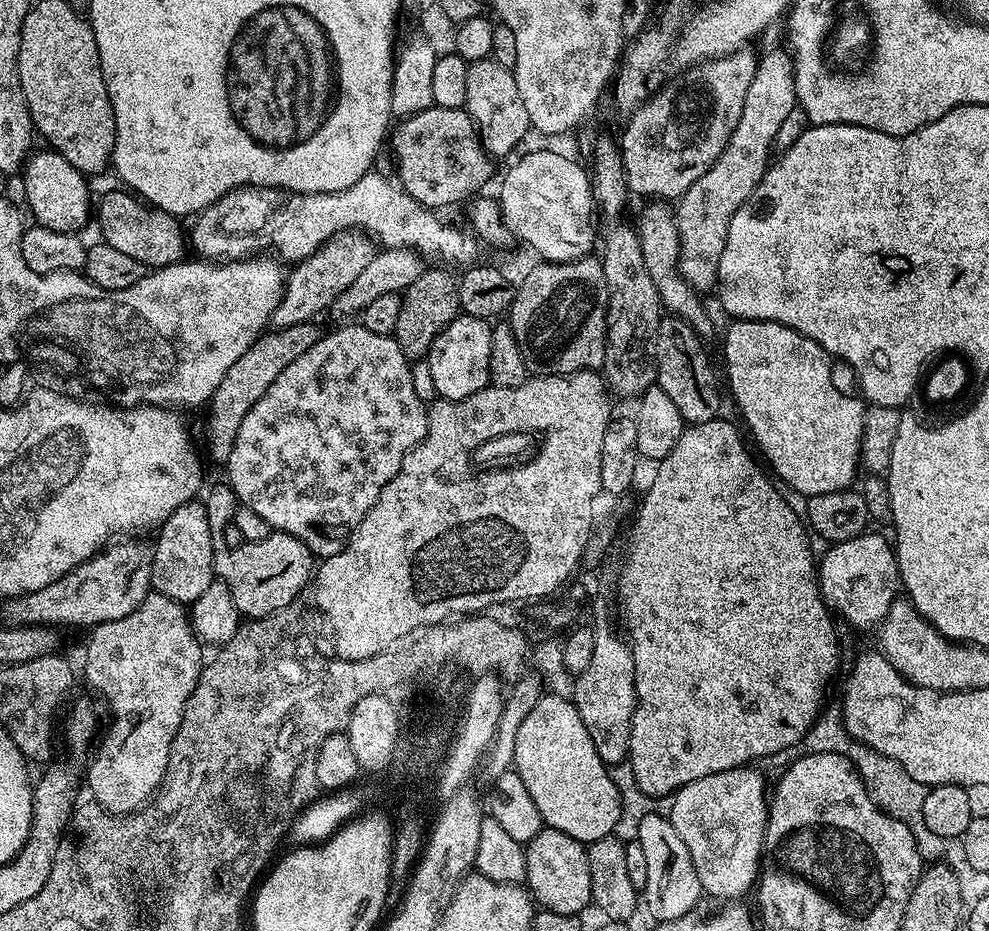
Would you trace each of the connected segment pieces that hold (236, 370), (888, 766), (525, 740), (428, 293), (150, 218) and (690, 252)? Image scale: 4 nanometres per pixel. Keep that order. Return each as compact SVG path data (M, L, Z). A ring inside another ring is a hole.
M309 322L267 331L254 341L242 358L238 358L238 362L234 362L234 366L230 366L230 370L226 370L222 382L218 382L218 390L214 390L212 399L206 405L208 421L204 424L204 440L208 443L210 459L228 461L230 450L234 450L234 438L238 438L238 429L246 414L250 414L254 402L258 402L258 398L262 398L262 394L274 386L274 378L278 378L278 374L282 374L282 370L286 370L294 358L306 354L310 346L318 343L322 335L322 328L318 325Z
M850 738L846 742L847 744L843 747L838 744L828 744L826 750L830 753L843 754L847 757L852 767L860 774L860 778L868 792L868 797L877 808L908 826L915 838L923 861L939 861L943 857L941 855L946 848L947 841L945 837L934 834L929 827L926 827L925 820L922 818L922 805L926 802L929 785L910 777L910 774L906 774L906 770L897 761L886 758L885 755L880 754L873 748L864 748L862 751L862 745L857 740Z
M544 698L538 711L525 718L518 730L514 768L520 773L522 782L526 782L526 790L530 790L530 798L534 798L534 806L538 806L547 827L570 834L570 838L585 846L613 835L620 817L620 794L612 781L613 773L592 745L586 726L567 699Z
M432 268L421 271L414 282L405 289L400 297L402 311L398 314L398 326L394 333L402 354L410 362L423 361L432 344L450 326L450 322L461 315L460 299L458 298L458 280L448 272L439 272Z
M121 190L99 197L100 209L95 209L94 220L100 223L103 243L122 250L130 258L138 258L145 269L155 270L185 259L186 232L180 229L181 221L160 208L151 208L131 191Z
M772 48L757 59L750 90L746 90L746 102L742 102L742 118L738 118L738 126L734 134L730 134L726 150L722 150L714 166L710 166L710 170L706 170L706 174L702 174L702 178L679 197L674 208L676 229L680 235L680 272L689 286L701 294L711 293L717 287L718 262L722 262L730 218L734 218L738 206L754 194L758 182L768 171L768 158L772 152L774 154L778 129L790 110L798 106L792 81L792 58L781 48Z

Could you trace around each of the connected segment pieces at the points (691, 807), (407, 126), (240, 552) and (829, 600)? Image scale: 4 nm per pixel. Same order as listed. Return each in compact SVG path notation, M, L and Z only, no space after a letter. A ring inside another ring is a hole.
M735 771L711 773L700 780L682 785L671 797L671 800L673 799L672 806L670 802L672 825L674 830L678 830L682 842L686 842L686 850L690 850L694 870L700 879L700 887L709 897L727 898L726 896L742 895L751 884L753 887L757 883L761 867L766 823L764 780L756 772L750 773L748 780L744 776L736 775L740 774Z
M437 108L422 110L413 116L403 117L391 129L392 156L396 159L396 176L404 193L414 198L423 208L441 210L456 204L459 200L468 202L481 191L480 188L492 176L493 157L480 144L476 124L469 118L464 108Z
M269 531L266 538L253 540L242 548L226 546L223 535L216 534L212 537L212 571L215 579L226 582L230 590L230 598L234 598L234 606L239 610L241 617L248 620L260 620L264 616L276 616L283 608L298 600L300 591L309 587L314 576L314 557L312 551L301 542L285 532Z
M865 530L860 535L842 540L831 545L831 548L818 560L818 583L820 596L829 609L835 610L845 620L849 629L875 629L888 616L892 603L898 599L898 589L901 587L900 571L896 565L896 553L893 545L884 536L879 536L873 530Z

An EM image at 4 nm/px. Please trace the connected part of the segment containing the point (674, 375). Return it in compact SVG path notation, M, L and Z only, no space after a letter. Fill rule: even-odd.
M665 315L658 326L656 339L656 384L678 406L678 414L689 425L710 422L719 417L722 392L716 389L716 372L708 357L705 341L682 318Z

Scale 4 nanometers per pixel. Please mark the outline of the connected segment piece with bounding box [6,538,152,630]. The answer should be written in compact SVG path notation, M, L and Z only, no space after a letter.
M124 538L112 542L103 550L82 562L74 570L67 572L58 582L50 582L50 586L42 586L42 590L28 592L24 596L13 596L7 601L7 623L12 626L57 626L56 624L73 624L76 628L91 629L102 622L114 622L118 618L126 618L144 599L152 586L152 550L146 543L139 544L139 539Z

